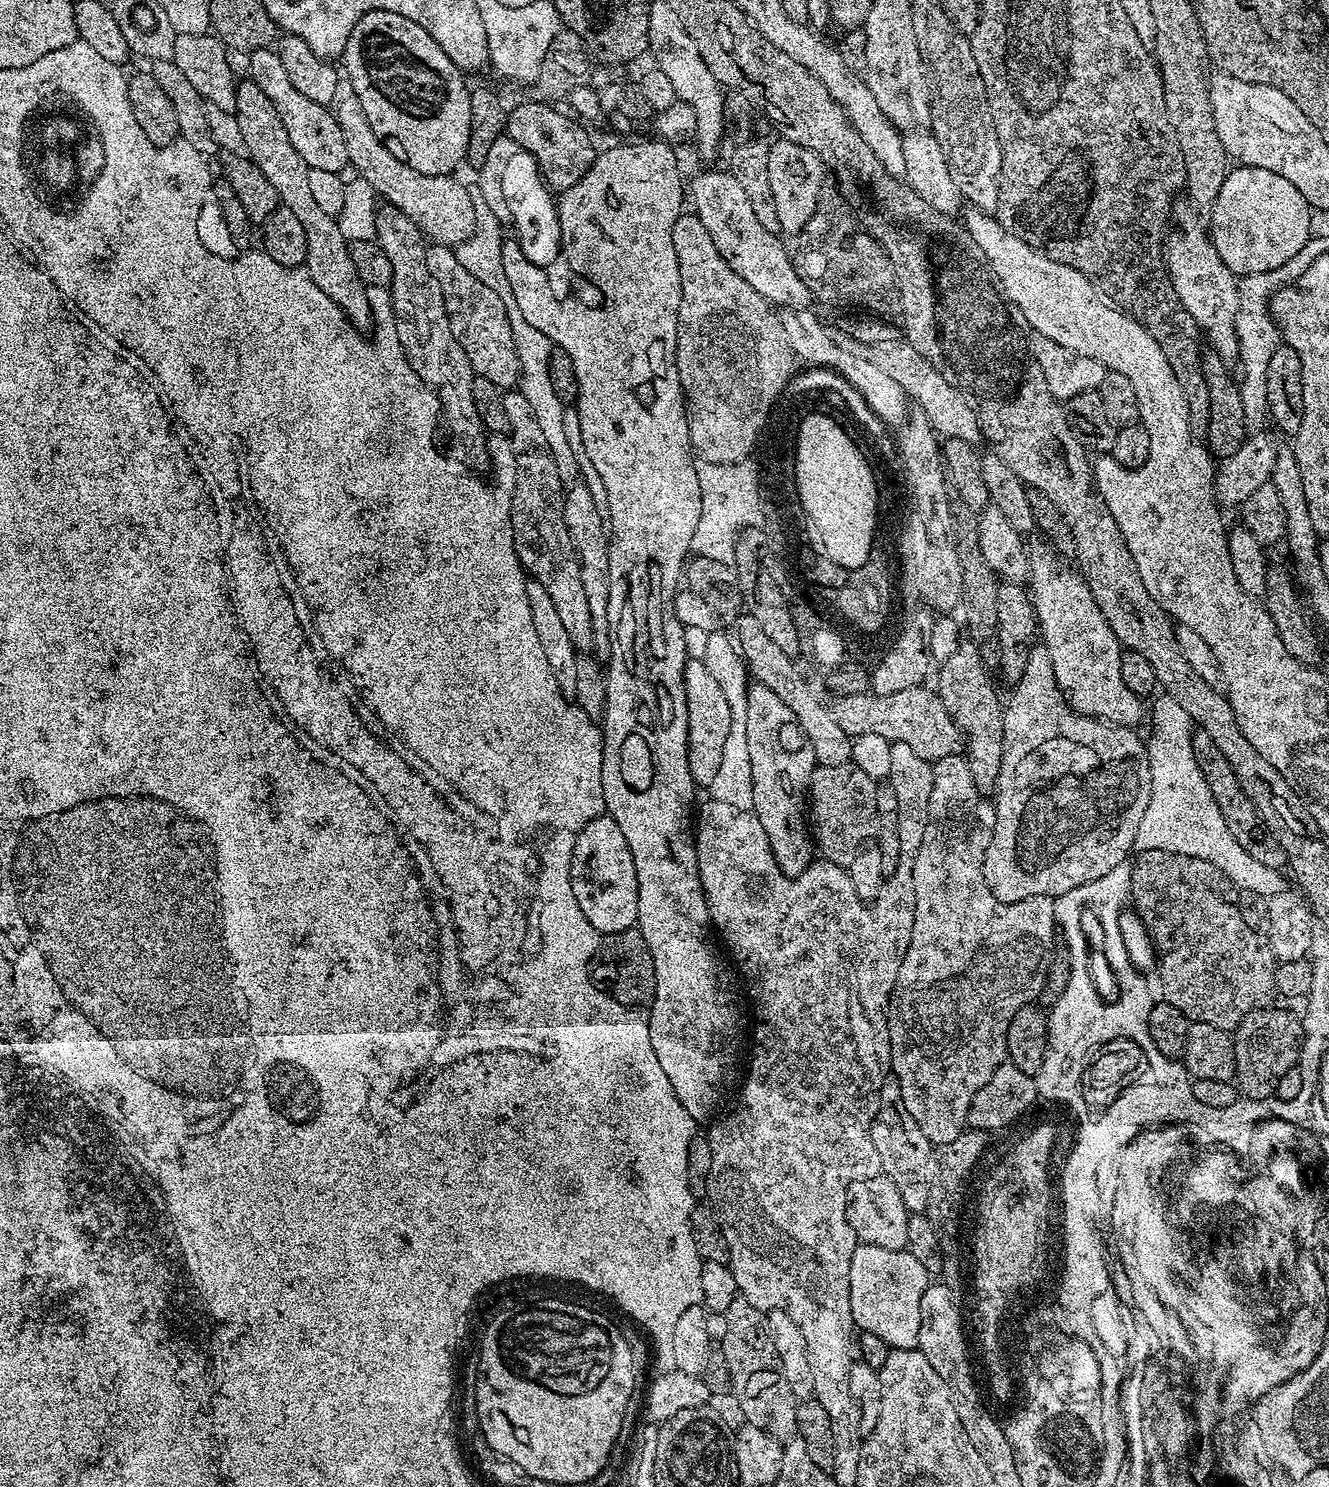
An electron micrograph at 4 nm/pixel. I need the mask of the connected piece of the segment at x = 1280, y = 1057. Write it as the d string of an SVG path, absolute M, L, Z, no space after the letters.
M1276 1007L1256 1008L1246 1014L1232 1036L1236 1063L1234 1083L1239 1095L1245 1100L1276 1096L1278 1082L1290 1069L1297 1067L1300 1060L1304 1040L1301 1017L1296 1012L1294 1014Z

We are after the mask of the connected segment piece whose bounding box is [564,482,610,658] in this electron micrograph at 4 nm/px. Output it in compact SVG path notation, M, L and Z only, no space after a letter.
M583 482L567 485L564 494L564 521L572 539L574 550L582 570L582 590L586 590L586 603L590 605L592 619L592 643L594 652L600 658L607 657L610 650L608 641L608 599L610 598L610 532L606 527L606 516L598 510L593 495Z

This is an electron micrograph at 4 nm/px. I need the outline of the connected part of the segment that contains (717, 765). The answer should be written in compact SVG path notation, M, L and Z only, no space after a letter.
M689 659L684 668L684 689L688 711L688 761L690 774L698 786L711 786L718 770L722 770L722 752L726 750L726 738L730 738L732 715L730 702L722 694L714 674L706 670L703 660Z

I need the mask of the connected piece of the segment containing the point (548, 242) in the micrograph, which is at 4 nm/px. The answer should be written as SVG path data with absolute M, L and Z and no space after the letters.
M515 151L503 163L502 170L503 178L499 180L498 187L510 211L509 219L514 224L514 238L519 242L519 249L527 261L539 268L546 267L554 262L558 241L561 240L559 209L553 193L544 183L543 176L537 170L537 163L528 152Z

